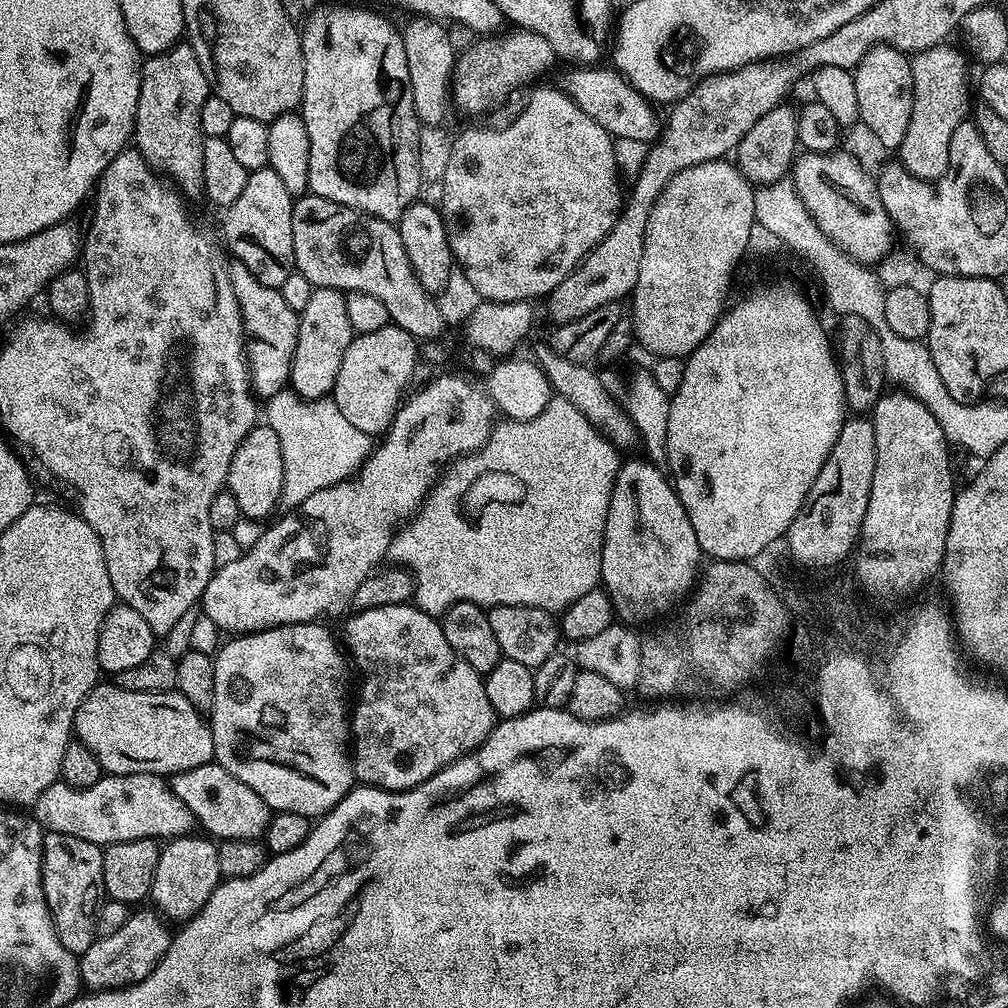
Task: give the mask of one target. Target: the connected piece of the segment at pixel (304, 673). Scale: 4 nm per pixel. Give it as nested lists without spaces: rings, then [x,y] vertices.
[[[323,623],[310,624],[283,624],[280,628],[271,628],[261,632],[236,634],[220,648],[220,653],[215,653],[214,659],[214,702],[210,709],[210,723],[212,725],[212,737],[214,738],[215,763],[230,770],[238,782],[246,782],[258,798],[262,798],[269,809],[276,812],[293,812],[309,818],[319,818],[328,813],[347,792],[354,787],[354,773],[352,770],[352,754],[350,751],[350,696],[348,700],[348,688],[344,685],[344,660],[345,653],[341,645],[332,637],[328,628],[323,628]]]

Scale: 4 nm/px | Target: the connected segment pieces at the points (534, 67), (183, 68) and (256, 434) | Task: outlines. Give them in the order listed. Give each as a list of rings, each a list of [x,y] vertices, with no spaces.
[[[518,30],[514,32],[514,36],[510,37],[509,40],[496,40],[500,38],[480,38],[477,39],[476,43],[472,45],[471,49],[466,52],[459,53],[456,66],[454,69],[454,77],[453,77],[453,91],[454,91],[454,100],[461,104],[462,107],[465,108],[468,112],[484,112],[487,110],[491,104],[496,104],[499,100],[504,100],[507,98],[508,95],[511,94],[515,88],[520,88],[523,84],[531,85],[533,82],[531,80],[536,80],[539,78],[540,75],[543,74],[544,71],[547,70],[548,67],[551,66],[552,62],[556,60],[555,52],[553,51],[552,47],[550,46],[550,42],[546,42],[546,38],[542,38],[541,36],[536,36],[533,32],[526,32],[523,30]]]
[[[177,42],[173,48],[159,52],[157,56],[148,56],[143,61],[134,147],[148,159],[153,169],[161,170],[179,185],[186,184],[190,188],[195,184],[197,187],[204,178],[202,150],[206,137],[202,130],[202,102],[206,102],[209,94],[209,73],[200,64],[191,44]]]
[[[259,423],[242,442],[242,446],[236,451],[234,462],[230,464],[226,488],[234,494],[234,502],[238,502],[241,517],[257,522],[267,521],[267,516],[275,510],[276,504],[281,503],[283,480],[281,443],[267,423]]]

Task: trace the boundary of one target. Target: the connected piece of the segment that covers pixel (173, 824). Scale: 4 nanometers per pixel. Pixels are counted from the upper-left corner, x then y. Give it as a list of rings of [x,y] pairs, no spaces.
[[[106,774],[94,785],[86,788],[70,787],[64,781],[56,781],[42,792],[32,806],[33,817],[47,831],[70,834],[83,841],[97,844],[101,848],[122,841],[145,839],[169,840],[178,836],[189,835],[194,828],[190,810],[177,795],[163,776],[152,774]]]

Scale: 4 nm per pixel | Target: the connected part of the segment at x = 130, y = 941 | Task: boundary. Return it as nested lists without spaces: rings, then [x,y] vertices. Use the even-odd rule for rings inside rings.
[[[151,907],[143,908],[136,910],[141,912],[133,911],[129,915],[126,926],[122,926],[114,934],[97,938],[90,946],[90,950],[86,950],[78,957],[81,981],[89,989],[103,990],[113,986],[136,984],[139,980],[145,980],[154,970],[156,963],[164,957],[173,933],[170,928],[168,932],[169,925],[159,911]]]

